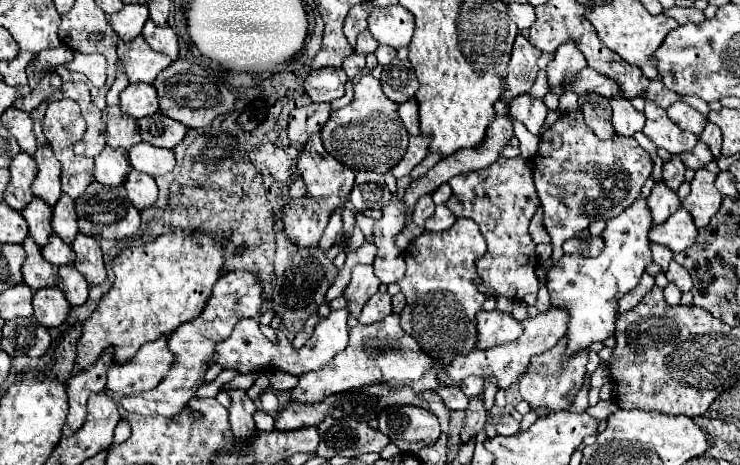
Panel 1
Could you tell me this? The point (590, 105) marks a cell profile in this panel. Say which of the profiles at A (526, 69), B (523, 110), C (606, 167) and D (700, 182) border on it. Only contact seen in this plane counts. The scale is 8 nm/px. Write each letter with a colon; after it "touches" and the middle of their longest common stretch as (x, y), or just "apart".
A: apart
B: apart
C: touches (592, 129)
D: apart

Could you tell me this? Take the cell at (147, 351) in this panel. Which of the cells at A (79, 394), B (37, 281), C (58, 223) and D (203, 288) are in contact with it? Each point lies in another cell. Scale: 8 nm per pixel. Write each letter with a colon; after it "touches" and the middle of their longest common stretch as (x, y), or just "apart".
A: touches (107, 375)
B: apart
C: apart
D: touches (139, 348)

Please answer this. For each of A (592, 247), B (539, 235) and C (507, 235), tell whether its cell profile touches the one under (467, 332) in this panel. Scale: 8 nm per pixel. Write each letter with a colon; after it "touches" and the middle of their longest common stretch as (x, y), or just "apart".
A: apart
B: apart
C: touches (479, 256)

